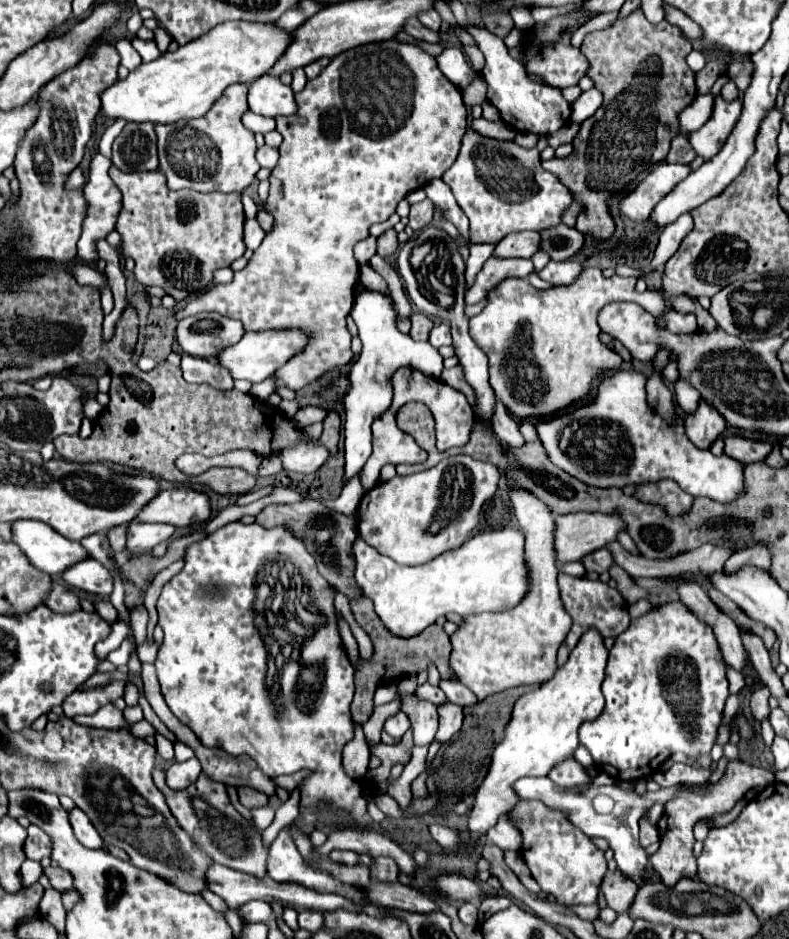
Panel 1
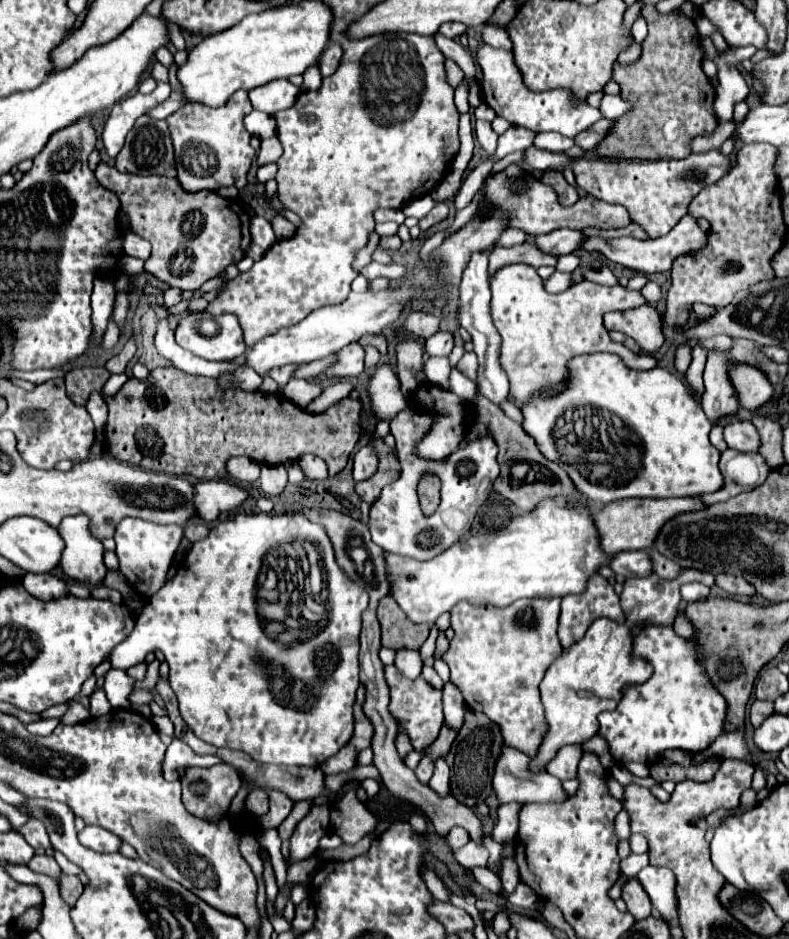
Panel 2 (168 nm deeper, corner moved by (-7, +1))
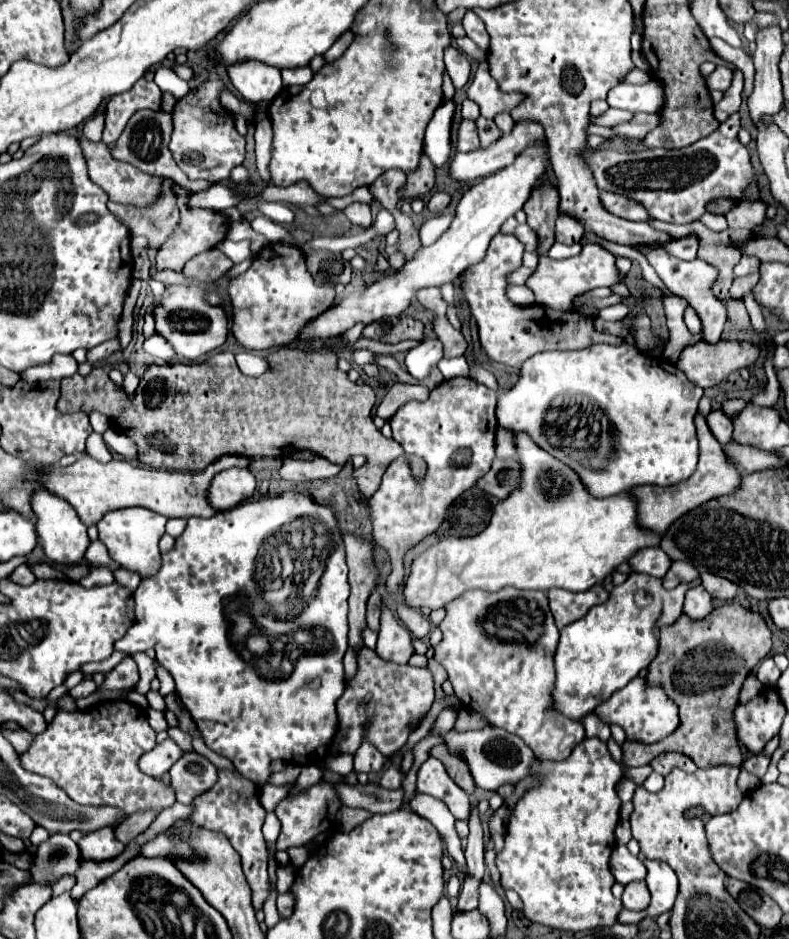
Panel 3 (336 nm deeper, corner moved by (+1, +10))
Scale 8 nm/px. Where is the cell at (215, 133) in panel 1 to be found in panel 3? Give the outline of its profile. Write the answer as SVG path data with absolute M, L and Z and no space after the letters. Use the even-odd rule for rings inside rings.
M209 78L201 86L189 90L173 108L173 134L169 150L177 166L191 178L205 178L211 182L223 182L231 170L245 160L245 138L235 130L235 118L219 102L221 92L227 86L221 78Z

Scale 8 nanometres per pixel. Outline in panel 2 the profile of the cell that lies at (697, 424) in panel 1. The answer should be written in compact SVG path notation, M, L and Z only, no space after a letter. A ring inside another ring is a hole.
M709 351L703 373L705 393L701 407L711 423L717 423L721 417L735 415L739 411L737 391L733 391L733 383L729 383L729 367L733 367L729 351Z

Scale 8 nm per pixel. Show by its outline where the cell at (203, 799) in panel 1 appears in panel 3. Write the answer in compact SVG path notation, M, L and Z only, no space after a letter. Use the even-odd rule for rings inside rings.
M183 754L169 770L171 786L175 788L177 802L191 804L199 792L209 790L217 782L217 768L201 754Z

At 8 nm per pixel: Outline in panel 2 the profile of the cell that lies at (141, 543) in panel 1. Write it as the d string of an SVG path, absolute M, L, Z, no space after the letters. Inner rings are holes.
M125 517L117 527L115 527L115 543L117 543L117 557L119 557L119 571L125 575L129 585L137 589L139 595L151 597L157 593L165 581L167 581L167 571L171 569L173 555L181 543L183 529L179 525L157 525L149 523L143 519L133 519Z

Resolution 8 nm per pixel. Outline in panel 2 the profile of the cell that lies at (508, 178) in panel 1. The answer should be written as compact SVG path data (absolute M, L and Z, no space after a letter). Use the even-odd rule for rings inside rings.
M511 165L503 169L501 173L489 177L485 181L487 193L485 199L479 203L479 207L501 207L509 211L509 223L511 227L523 229L527 235L543 235L561 227L569 229L585 229L585 227L597 227L597 229L621 229L631 223L629 213L621 205L611 205L605 201L596 199L593 196L580 198L573 207L561 207L557 203L557 195L551 187L543 185L539 179L527 175L517 165Z

